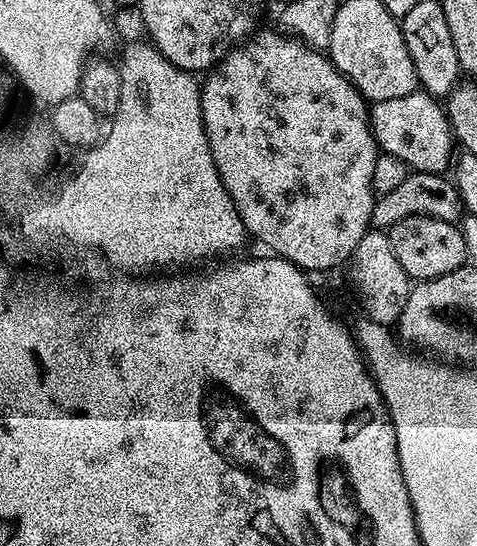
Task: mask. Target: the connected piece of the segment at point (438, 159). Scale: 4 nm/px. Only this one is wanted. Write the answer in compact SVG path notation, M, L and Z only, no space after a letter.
M418 89L406 97L390 97L390 101L372 103L368 113L368 124L372 126L372 136L381 152L390 157L398 157L412 171L449 170L454 159L454 138L445 108L441 100Z

